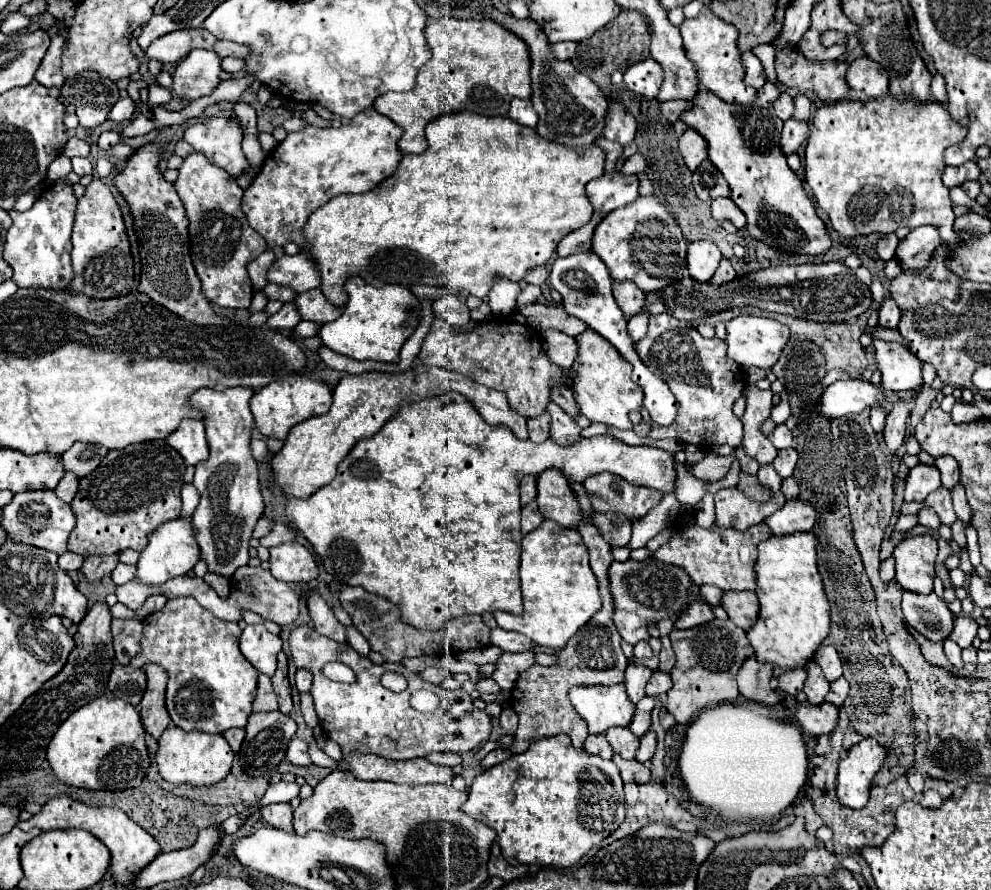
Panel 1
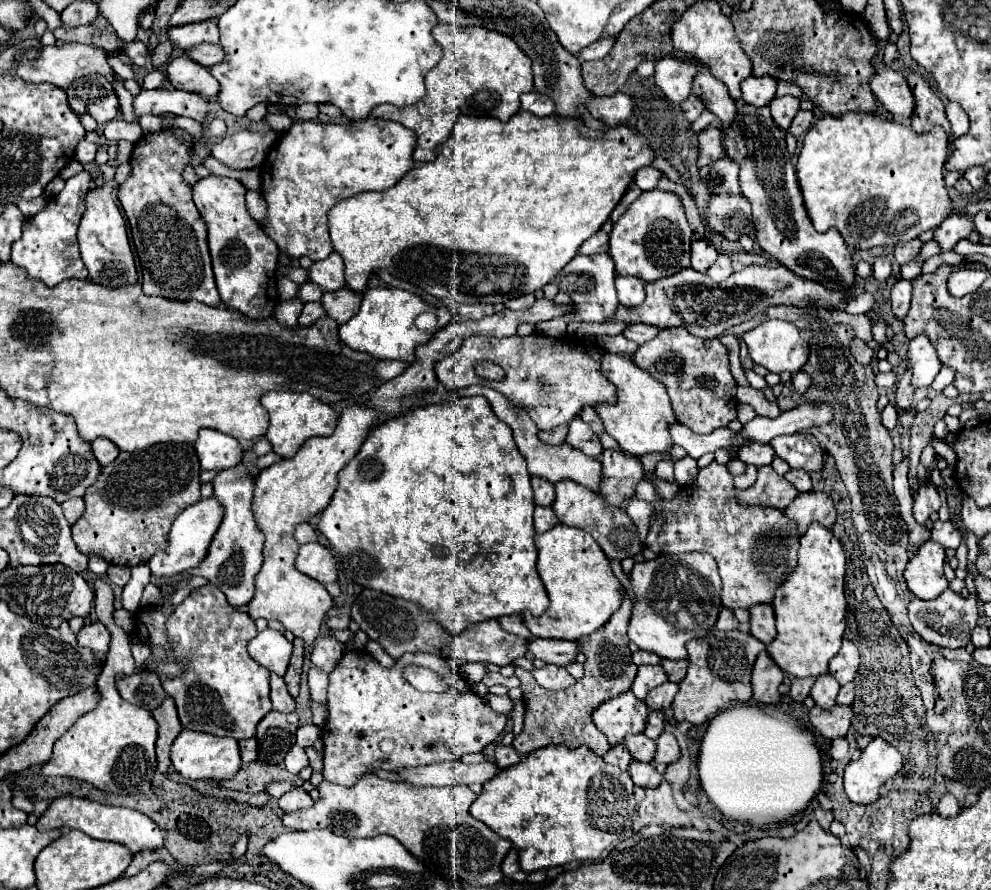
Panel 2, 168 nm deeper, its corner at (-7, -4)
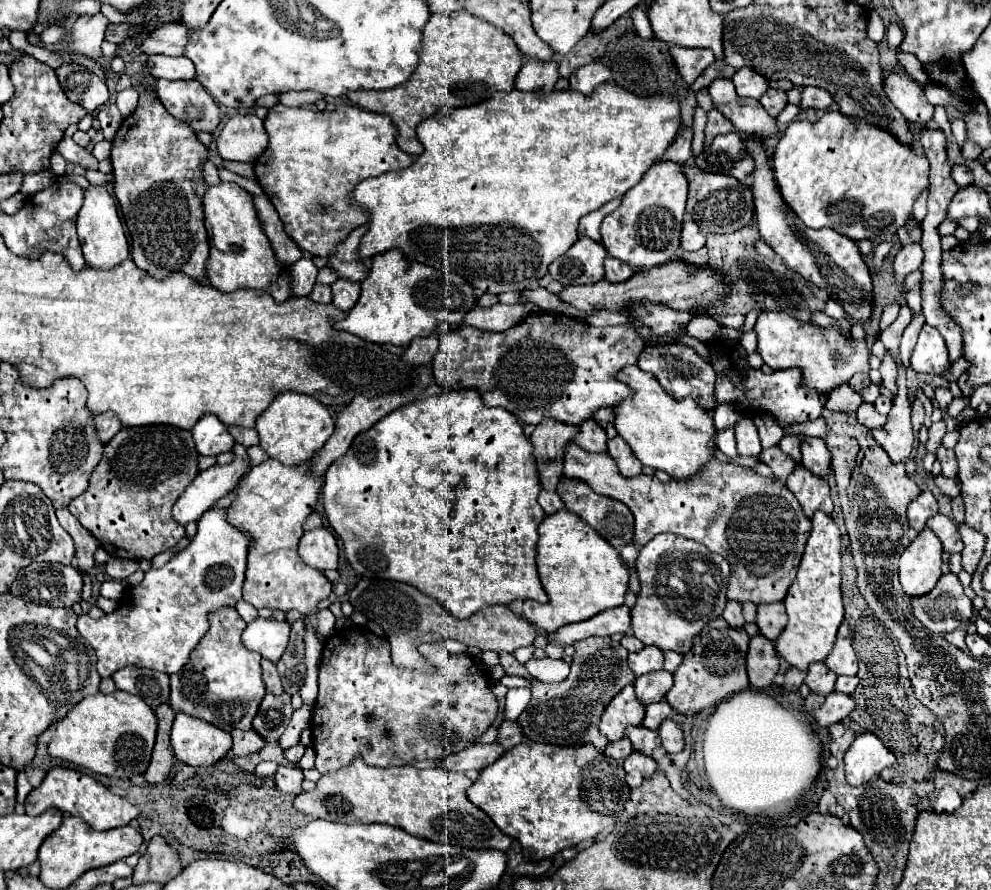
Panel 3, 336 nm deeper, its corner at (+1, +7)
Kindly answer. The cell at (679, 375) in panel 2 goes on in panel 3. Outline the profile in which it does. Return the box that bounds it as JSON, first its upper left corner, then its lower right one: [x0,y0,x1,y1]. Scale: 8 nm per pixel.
[638,343,714,411]

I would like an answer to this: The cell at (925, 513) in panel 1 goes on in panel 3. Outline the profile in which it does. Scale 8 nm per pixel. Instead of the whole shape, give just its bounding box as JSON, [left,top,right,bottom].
[926,513,962,555]

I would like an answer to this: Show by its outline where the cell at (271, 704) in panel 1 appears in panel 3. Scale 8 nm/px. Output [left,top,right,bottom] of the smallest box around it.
[262,659,284,695]

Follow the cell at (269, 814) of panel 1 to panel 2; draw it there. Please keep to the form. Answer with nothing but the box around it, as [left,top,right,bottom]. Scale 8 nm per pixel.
[280,788,314,814]

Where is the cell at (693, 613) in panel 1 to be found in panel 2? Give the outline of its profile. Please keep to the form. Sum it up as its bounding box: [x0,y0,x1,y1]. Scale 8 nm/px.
[716,608,738,630]

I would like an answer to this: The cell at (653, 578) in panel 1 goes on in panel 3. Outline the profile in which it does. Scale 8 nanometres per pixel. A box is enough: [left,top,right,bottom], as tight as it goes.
[632,533,728,655]

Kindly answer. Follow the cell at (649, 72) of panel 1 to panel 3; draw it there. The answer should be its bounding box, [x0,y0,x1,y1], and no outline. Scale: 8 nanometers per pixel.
[670,47,716,83]

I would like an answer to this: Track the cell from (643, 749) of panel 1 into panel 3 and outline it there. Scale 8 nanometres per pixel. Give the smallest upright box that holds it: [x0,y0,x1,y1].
[658,719,684,753]

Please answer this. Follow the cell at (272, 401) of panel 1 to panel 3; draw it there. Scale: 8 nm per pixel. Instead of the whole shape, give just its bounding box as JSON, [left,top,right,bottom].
[256,393,334,465]

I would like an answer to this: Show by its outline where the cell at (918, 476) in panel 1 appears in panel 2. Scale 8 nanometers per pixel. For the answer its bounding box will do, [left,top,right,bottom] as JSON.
[914,476,940,524]

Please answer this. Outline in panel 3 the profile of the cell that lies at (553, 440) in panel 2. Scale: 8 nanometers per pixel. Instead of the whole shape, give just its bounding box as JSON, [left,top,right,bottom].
[530,419,578,491]

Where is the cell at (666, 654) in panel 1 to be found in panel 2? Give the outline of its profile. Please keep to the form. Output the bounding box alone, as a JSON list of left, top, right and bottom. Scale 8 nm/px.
[662,660,688,682]

